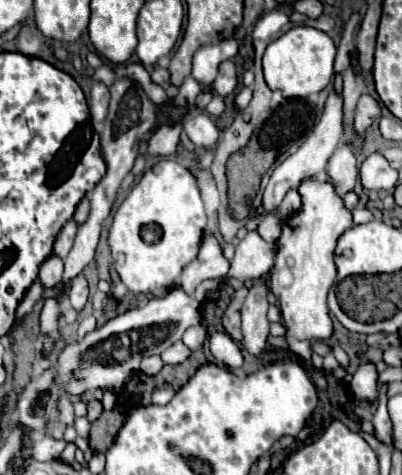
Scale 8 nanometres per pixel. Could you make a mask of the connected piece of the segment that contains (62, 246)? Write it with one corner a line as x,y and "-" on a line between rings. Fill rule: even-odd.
68,221
68,223
62,227
62,231
60,231
60,235
58,235
56,243
54,243
54,255
56,255
56,257
64,259
64,257
70,253
72,243
74,243
74,237
76,237
76,229
78,229
78,227
76,227
74,221

